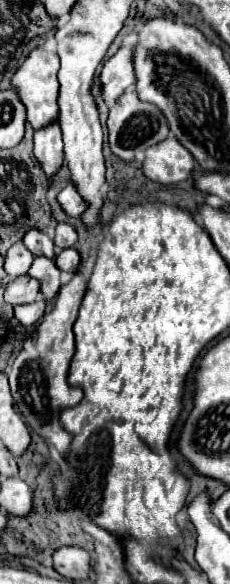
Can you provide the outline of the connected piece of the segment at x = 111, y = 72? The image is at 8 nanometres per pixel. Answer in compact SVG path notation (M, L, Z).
M131 46L119 48L119 52L105 62L99 80L105 102L115 102L129 86L133 86L135 84L133 48Z

